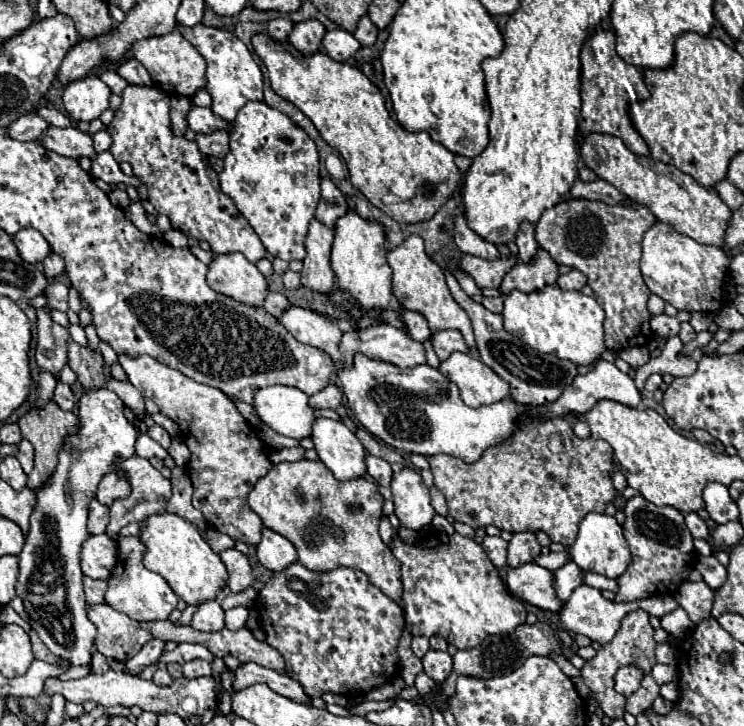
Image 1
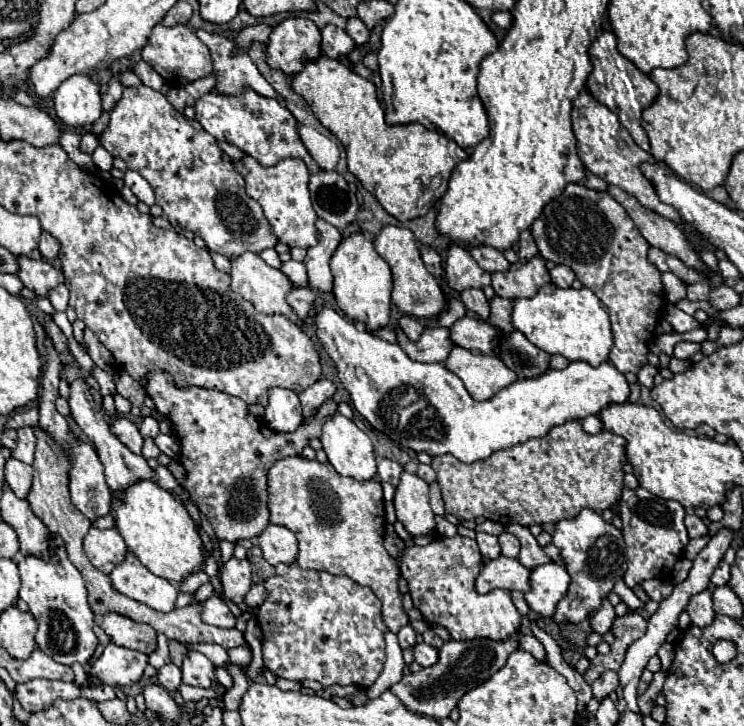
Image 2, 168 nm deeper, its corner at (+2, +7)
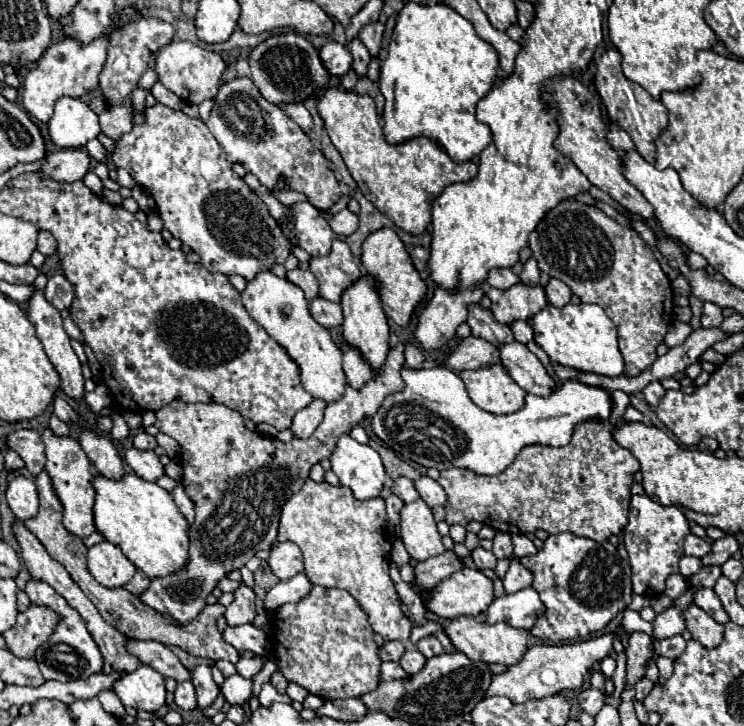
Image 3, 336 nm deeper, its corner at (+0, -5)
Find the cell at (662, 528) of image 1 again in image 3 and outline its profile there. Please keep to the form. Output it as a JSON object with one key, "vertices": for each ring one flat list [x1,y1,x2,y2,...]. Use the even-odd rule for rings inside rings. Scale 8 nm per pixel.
{"vertices":[[646,494,632,496,630,516,624,528,624,544,630,556,632,584,636,594,652,598,664,592,666,578,678,574,678,560,684,556,686,534,690,534,690,526,680,508,662,506,648,498]]}

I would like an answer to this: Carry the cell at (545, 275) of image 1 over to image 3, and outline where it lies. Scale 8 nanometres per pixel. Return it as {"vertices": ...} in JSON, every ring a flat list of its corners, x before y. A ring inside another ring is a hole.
{"vertices":[[514,284,508,290,490,288,488,298,492,300,490,310,500,324,530,320,536,312,540,312,548,304,542,286,524,286,524,284]]}

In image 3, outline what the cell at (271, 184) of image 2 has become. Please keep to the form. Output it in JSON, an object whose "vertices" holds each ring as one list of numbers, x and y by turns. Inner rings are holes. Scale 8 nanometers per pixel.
{"vertices":[[300,202,290,208,296,226,298,246,310,252,312,256,326,256,330,252,330,244,334,240,334,232,328,220,308,202]]}

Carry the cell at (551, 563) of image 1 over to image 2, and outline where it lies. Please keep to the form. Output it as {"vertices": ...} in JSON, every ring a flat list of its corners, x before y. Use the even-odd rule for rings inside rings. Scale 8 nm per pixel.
{"vertices":[[510,524,510,526,506,526,506,532,514,534,514,536,520,540,522,550,520,550,518,560,520,560,526,568,536,568,536,566,540,566,540,564,550,562,550,556,544,552,544,548,536,542,536,538,530,534,530,530,528,530,526,526]]}

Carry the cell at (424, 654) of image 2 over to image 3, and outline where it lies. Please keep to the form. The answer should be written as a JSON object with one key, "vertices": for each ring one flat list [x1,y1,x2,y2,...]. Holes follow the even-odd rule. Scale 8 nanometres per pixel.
{"vertices":[[414,650,414,652,404,652,402,658,398,660,398,664,406,670,406,674,416,674,416,672,420,672,420,668,424,668,426,658,424,658,418,650]]}

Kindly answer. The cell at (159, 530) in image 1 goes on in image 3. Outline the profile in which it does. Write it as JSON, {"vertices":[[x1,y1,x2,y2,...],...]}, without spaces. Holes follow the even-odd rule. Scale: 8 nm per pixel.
{"vertices":[[134,472,124,474,120,480,96,474,92,480,96,490,94,526,112,544,120,546,124,556,146,576,166,576,176,572,188,560,188,522,180,514,172,496,156,482,140,480]]}

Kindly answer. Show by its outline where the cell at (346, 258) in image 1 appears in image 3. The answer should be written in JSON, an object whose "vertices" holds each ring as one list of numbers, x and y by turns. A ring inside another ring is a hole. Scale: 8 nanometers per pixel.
{"vertices":[[362,276,342,294,340,304,344,310,344,324,342,324,344,342,356,348,362,354,362,358,370,364,372,370,380,370,384,366,390,346,388,346,388,322,380,304,376,282,370,276]]}

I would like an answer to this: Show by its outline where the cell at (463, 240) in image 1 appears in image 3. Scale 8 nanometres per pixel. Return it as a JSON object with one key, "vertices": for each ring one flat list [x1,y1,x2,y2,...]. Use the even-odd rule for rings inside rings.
{"vertices":[[494,268,490,270,488,274,488,280,486,280,492,288,500,288,500,290,506,290,514,284,520,282,520,278,510,270,510,268]]}

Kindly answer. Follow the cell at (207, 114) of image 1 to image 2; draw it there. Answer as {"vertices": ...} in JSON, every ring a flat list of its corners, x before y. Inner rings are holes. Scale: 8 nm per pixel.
{"vertices":[[210,92,196,100,194,110,196,120,208,134,238,146,242,152,254,156,264,166,274,166,284,158,302,158,312,174,320,172,318,164,310,158,296,132,294,116,290,116,290,112,286,112,278,100,258,96,256,92,244,92,242,96,218,96,216,92]]}

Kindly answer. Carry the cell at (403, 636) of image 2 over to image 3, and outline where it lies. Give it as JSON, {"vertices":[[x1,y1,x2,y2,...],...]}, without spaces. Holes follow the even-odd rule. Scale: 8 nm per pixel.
{"vertices":[[384,642,380,648,378,648,378,656,382,660,400,660,400,656,404,654,404,646,402,642]]}

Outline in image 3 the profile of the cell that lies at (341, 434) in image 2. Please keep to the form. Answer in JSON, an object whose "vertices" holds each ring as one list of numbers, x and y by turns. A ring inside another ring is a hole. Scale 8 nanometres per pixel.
{"vertices":[[344,434,338,440,330,462,332,472,340,478,342,486,352,490,354,498,370,500,380,496,386,484,386,472,376,450,356,442,350,434]]}

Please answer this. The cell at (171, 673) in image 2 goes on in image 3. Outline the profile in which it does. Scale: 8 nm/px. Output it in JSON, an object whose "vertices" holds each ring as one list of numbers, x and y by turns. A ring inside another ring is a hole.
{"vertices":[[190,680,178,684,178,688,174,692,174,702,180,710,194,710,198,706,196,704,196,688]]}

